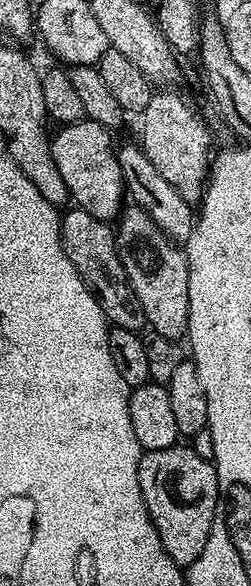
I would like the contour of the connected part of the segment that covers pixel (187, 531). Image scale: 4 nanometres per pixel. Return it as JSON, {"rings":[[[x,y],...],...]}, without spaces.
{"rings":[[[179,443],[172,447],[164,447],[160,451],[143,452],[138,464],[140,491],[144,495],[147,515],[152,519],[156,531],[160,535],[160,543],[164,543],[166,554],[173,559],[179,568],[187,569],[203,553],[204,544],[208,543],[208,535],[214,522],[214,506],[216,504],[217,471],[213,461],[200,459],[189,444]]]}

